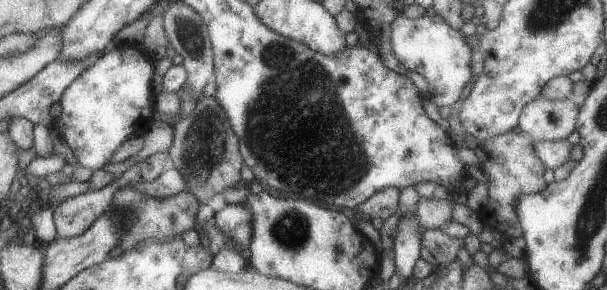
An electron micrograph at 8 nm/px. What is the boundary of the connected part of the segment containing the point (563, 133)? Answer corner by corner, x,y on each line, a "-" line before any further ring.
540,95
523,107
518,125
532,140
567,140
576,129
578,113
572,98
550,100

